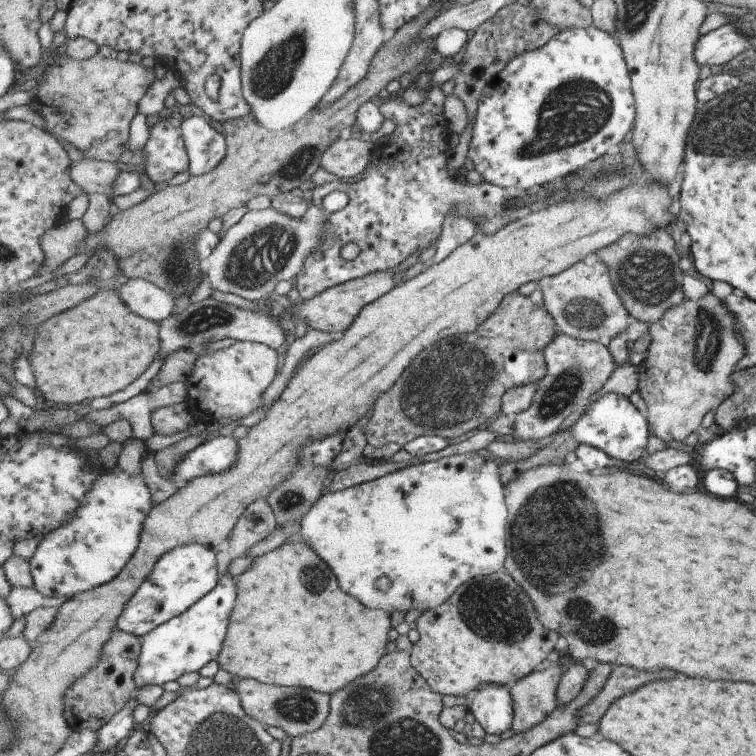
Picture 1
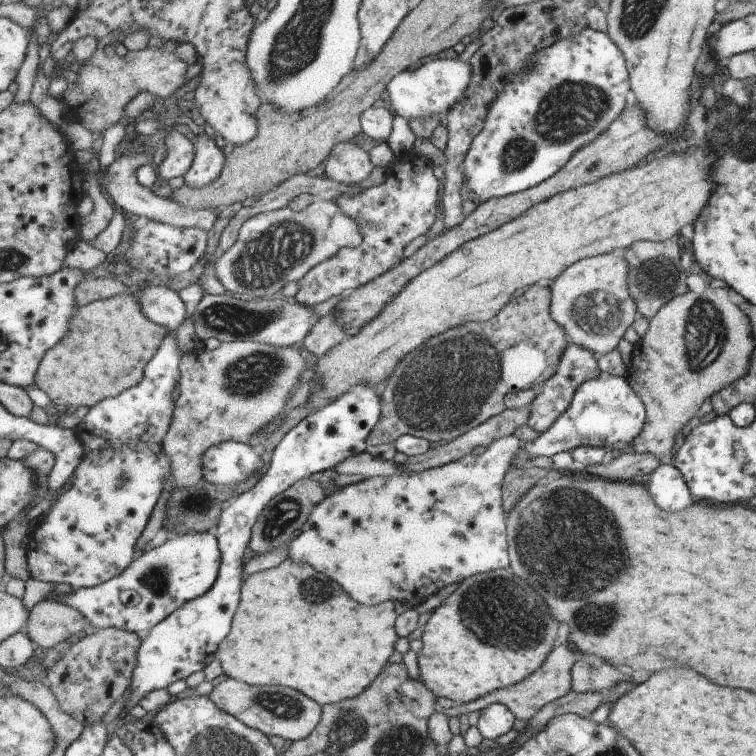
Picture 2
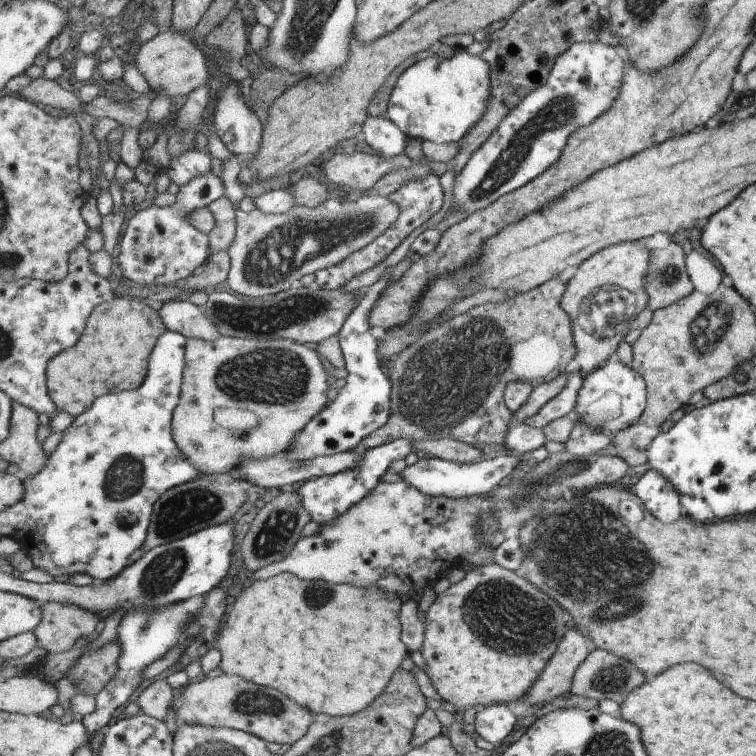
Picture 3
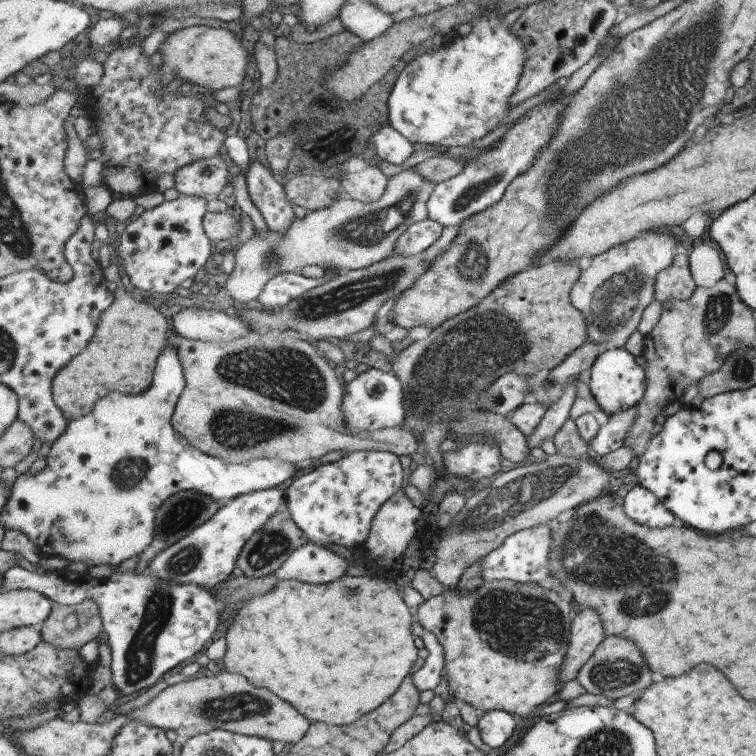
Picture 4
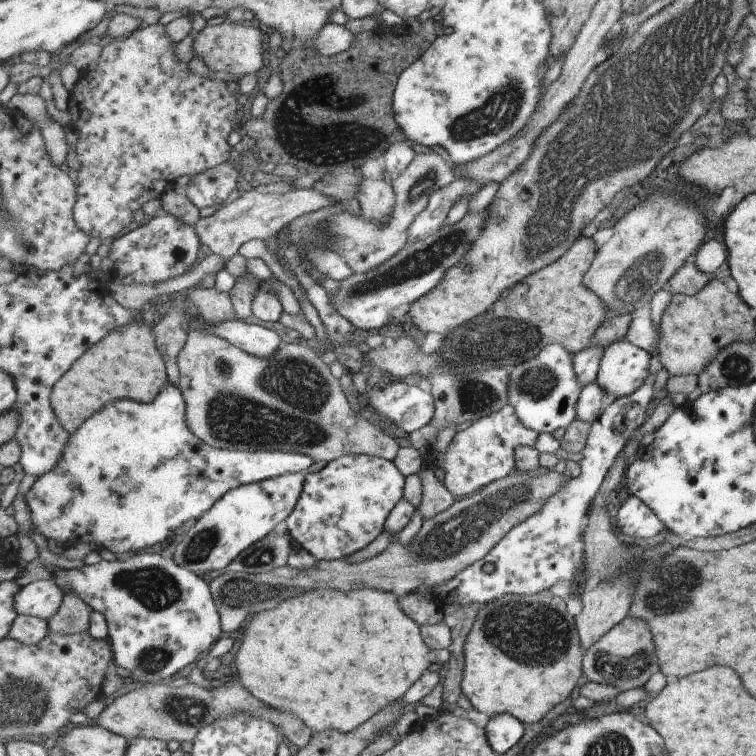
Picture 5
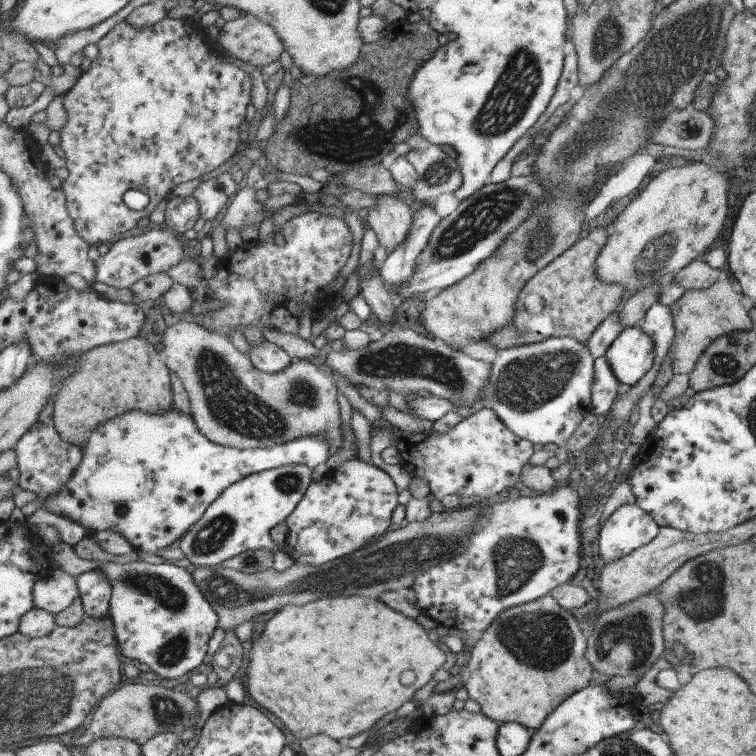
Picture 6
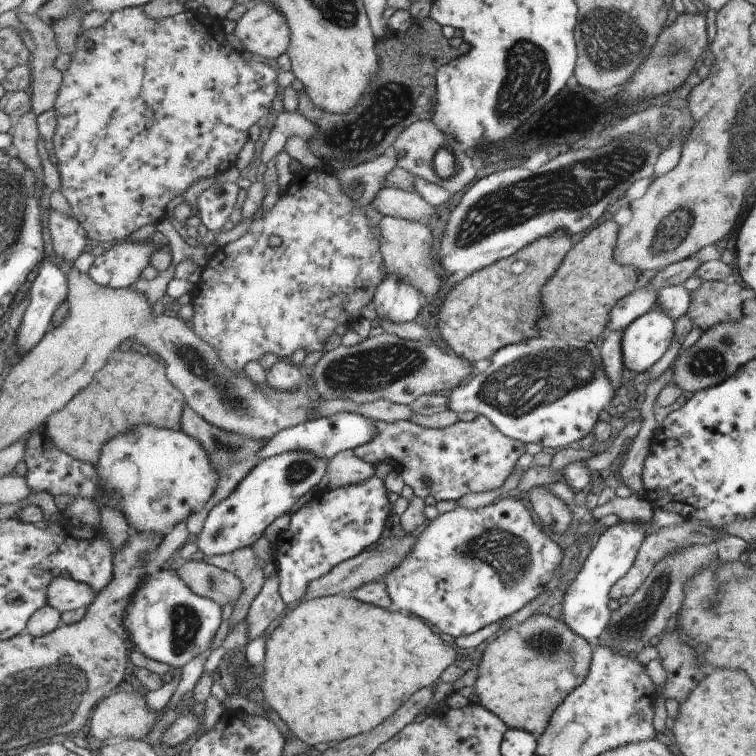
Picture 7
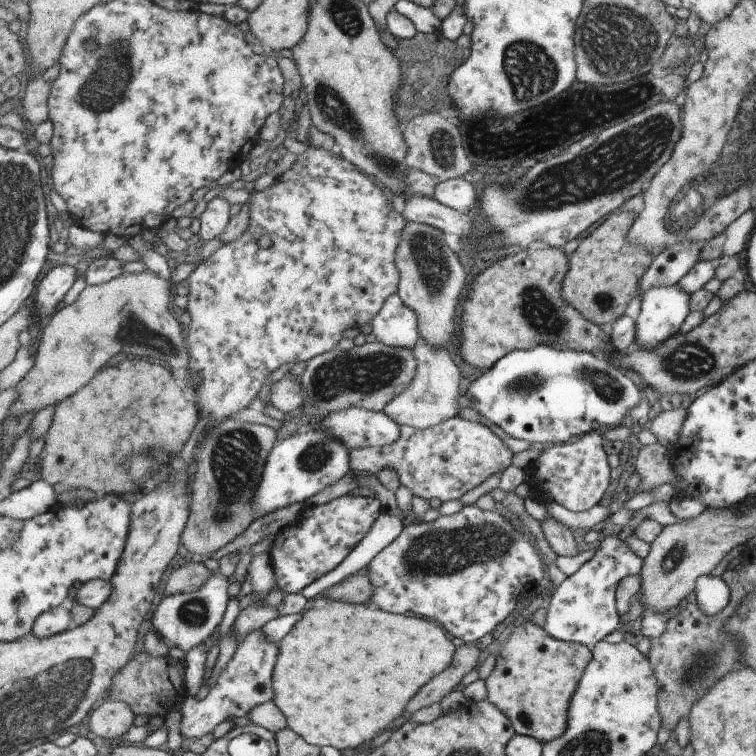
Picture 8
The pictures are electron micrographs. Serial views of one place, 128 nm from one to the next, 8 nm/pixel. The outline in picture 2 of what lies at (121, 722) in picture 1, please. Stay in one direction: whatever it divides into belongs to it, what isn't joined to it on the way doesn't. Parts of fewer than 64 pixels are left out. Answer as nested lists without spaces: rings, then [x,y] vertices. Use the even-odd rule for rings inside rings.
[[[359,384],[327,408],[308,414],[274,448],[269,470],[255,486],[238,497],[231,498],[223,508],[217,528],[213,529],[222,551],[222,568],[218,582],[210,591],[172,612],[171,616],[149,631],[145,640],[142,640],[138,666],[131,686],[133,691],[123,707],[127,710],[126,714],[129,714],[132,706],[139,705],[149,692],[165,688],[177,680],[186,680],[192,674],[203,671],[218,658],[219,645],[229,636],[241,602],[245,579],[243,565],[250,552],[252,530],[259,520],[258,516],[261,516],[273,497],[285,492],[293,484],[319,471],[337,468],[345,460],[366,452],[369,435],[379,424],[383,413],[384,400],[381,391],[382,388],[375,384]]]

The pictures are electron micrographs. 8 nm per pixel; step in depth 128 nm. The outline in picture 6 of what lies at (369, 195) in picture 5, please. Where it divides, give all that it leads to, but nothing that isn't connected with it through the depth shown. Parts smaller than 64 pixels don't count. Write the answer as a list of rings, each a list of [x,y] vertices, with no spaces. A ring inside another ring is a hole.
[[[377,194],[377,206],[364,215],[378,242],[389,253],[411,234],[414,209],[393,194]]]

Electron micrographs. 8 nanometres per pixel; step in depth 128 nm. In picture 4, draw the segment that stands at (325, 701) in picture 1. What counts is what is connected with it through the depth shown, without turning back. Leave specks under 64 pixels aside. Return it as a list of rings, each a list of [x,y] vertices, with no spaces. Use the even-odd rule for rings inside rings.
[[[202,671],[196,678],[163,689],[145,707],[128,711],[128,722],[137,720],[161,730],[173,730],[184,741],[197,734],[227,729],[249,736],[297,744],[309,732],[309,720],[289,702],[271,690],[251,684],[241,673],[223,671],[216,675]]]

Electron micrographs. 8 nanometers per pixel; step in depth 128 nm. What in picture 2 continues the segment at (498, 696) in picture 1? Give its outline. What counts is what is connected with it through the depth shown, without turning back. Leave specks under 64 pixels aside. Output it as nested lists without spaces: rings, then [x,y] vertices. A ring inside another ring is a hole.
[[[505,703],[491,704],[479,712],[477,728],[483,738],[497,740],[499,736],[507,734],[517,722],[515,714]]]

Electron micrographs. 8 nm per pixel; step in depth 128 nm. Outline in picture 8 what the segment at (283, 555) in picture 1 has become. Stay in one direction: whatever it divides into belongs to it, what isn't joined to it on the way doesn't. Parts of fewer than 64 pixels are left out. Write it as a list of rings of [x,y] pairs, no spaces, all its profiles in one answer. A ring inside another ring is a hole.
[[[345,600],[313,601],[308,610],[303,612],[303,618],[293,626],[293,630],[281,639],[279,645],[279,656],[277,656],[277,666],[274,672],[274,690],[276,693],[276,706],[285,714],[288,727],[294,732],[300,734],[313,745],[333,746],[337,750],[347,751],[349,748],[361,748],[365,742],[373,740],[377,734],[383,733],[389,729],[400,717],[406,714],[407,708],[415,699],[415,696],[422,689],[439,676],[441,672],[446,671],[451,663],[454,662],[455,644],[447,636],[447,632],[439,626],[438,622],[428,618],[423,618],[415,614],[400,615],[399,613],[391,614],[385,610],[379,610],[379,607],[371,605],[355,605],[347,603]]]

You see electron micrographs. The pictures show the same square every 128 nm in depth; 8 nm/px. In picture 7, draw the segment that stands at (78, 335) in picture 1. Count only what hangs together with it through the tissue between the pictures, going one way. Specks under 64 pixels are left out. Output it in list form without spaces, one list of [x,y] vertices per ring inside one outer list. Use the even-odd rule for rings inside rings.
[[[129,349],[116,351],[107,368],[95,376],[91,385],[83,390],[66,408],[55,413],[44,425],[51,441],[77,461],[93,467],[99,465],[102,451],[113,436],[129,432],[143,424],[159,428],[182,430],[182,419],[186,412],[186,397],[167,375],[166,366],[149,354]]]

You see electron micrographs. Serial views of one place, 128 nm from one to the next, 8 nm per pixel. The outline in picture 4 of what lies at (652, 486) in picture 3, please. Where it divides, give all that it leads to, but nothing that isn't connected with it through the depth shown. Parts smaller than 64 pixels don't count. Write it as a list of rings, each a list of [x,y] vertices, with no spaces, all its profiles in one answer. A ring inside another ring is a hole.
[[[637,483],[629,491],[623,500],[623,506],[631,520],[649,528],[665,528],[678,523],[675,516],[663,506],[663,502],[643,484]]]

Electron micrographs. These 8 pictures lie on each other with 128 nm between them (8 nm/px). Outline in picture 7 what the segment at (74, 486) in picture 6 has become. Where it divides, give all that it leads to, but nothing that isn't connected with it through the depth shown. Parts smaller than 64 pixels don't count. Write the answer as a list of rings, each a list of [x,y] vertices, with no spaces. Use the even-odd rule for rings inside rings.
[[[341,412],[329,417],[319,417],[305,423],[280,431],[270,442],[260,450],[260,462],[292,451],[310,451],[317,457],[331,460],[341,452],[355,450],[359,446],[371,443],[378,436],[378,428],[373,420],[355,414],[355,412]],[[140,425],[135,432],[127,432],[127,436],[109,442],[102,451],[97,468],[108,494],[96,497],[93,501],[96,504],[97,501],[104,503],[124,514],[131,530],[161,533],[163,536],[181,520],[188,520],[195,512],[201,511],[218,486],[218,473],[214,470],[214,465],[211,465],[210,457],[203,446],[183,430],[161,430],[151,426],[143,428]]]

